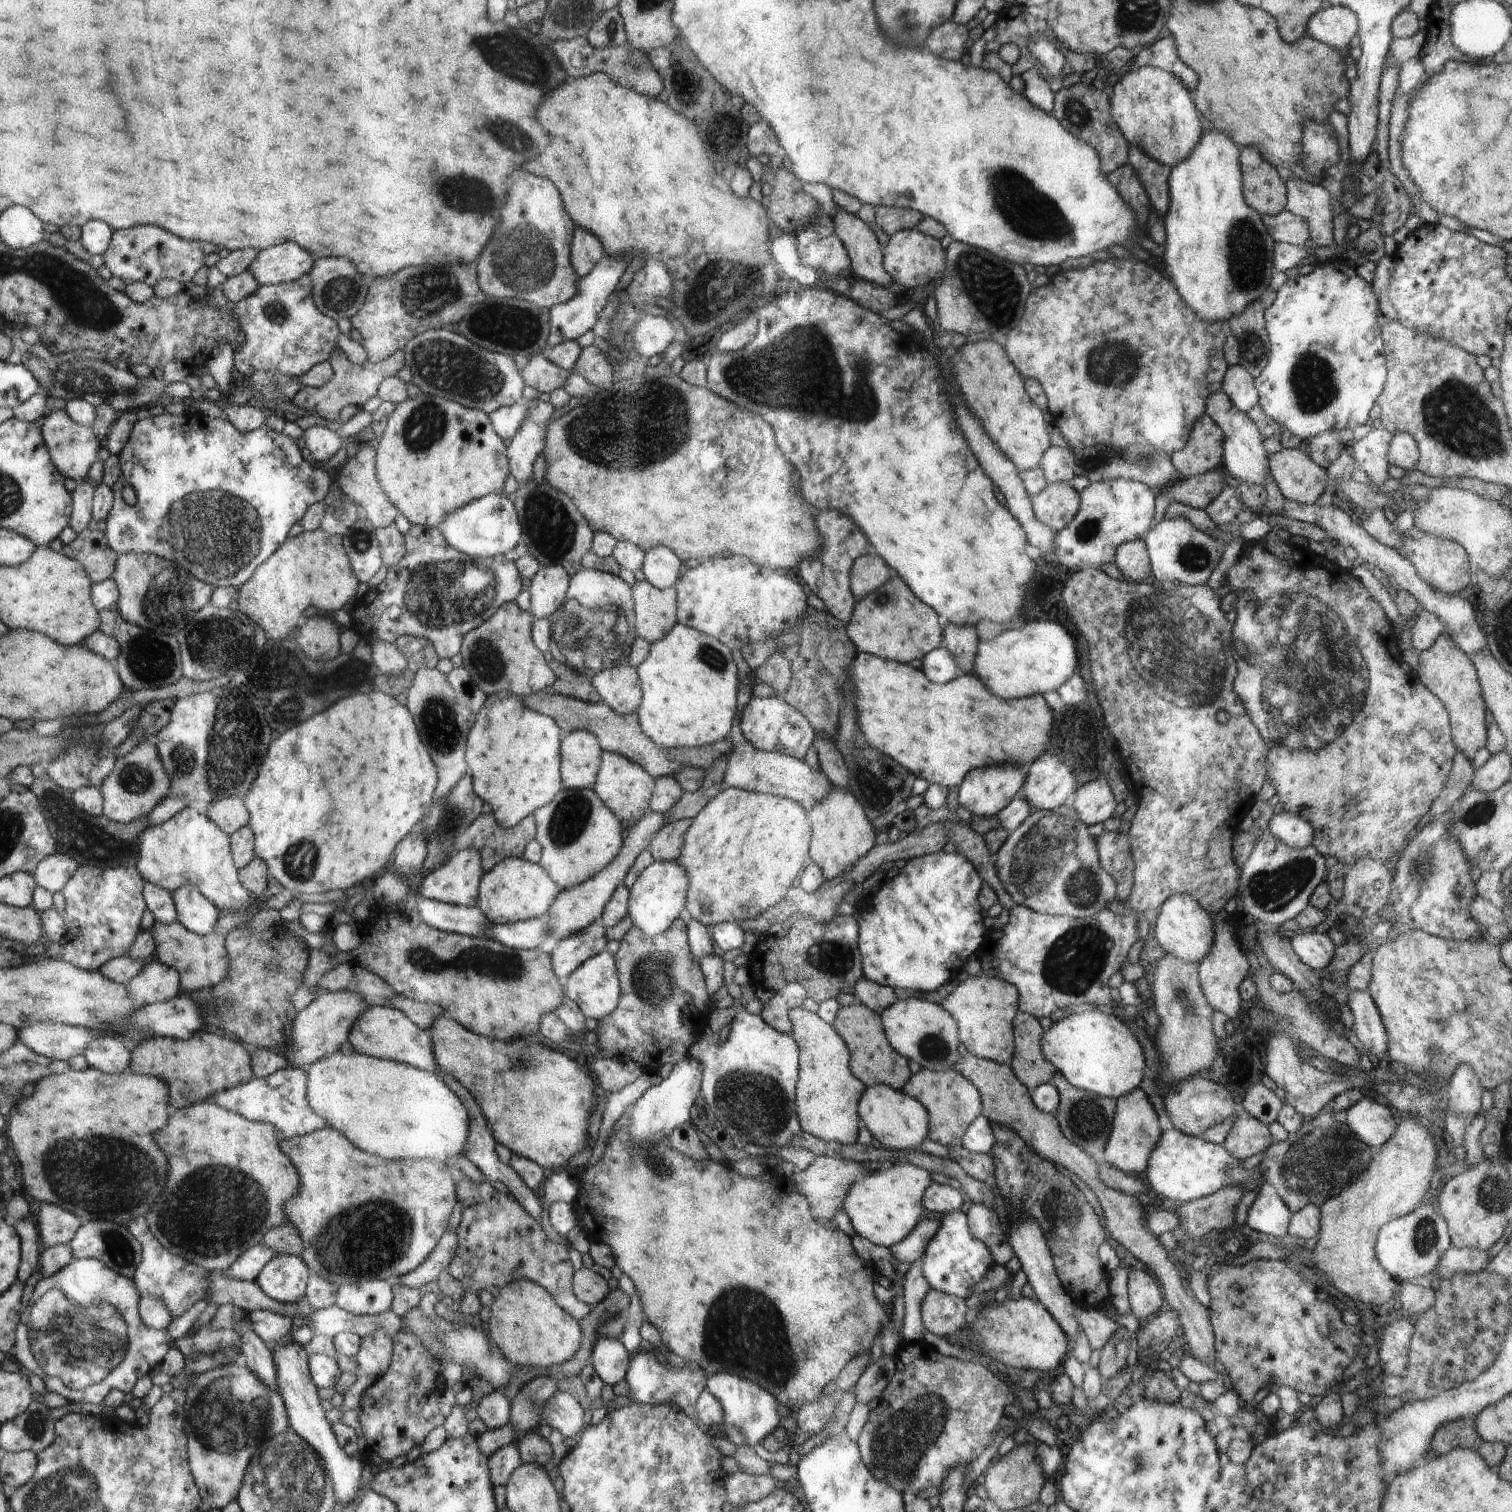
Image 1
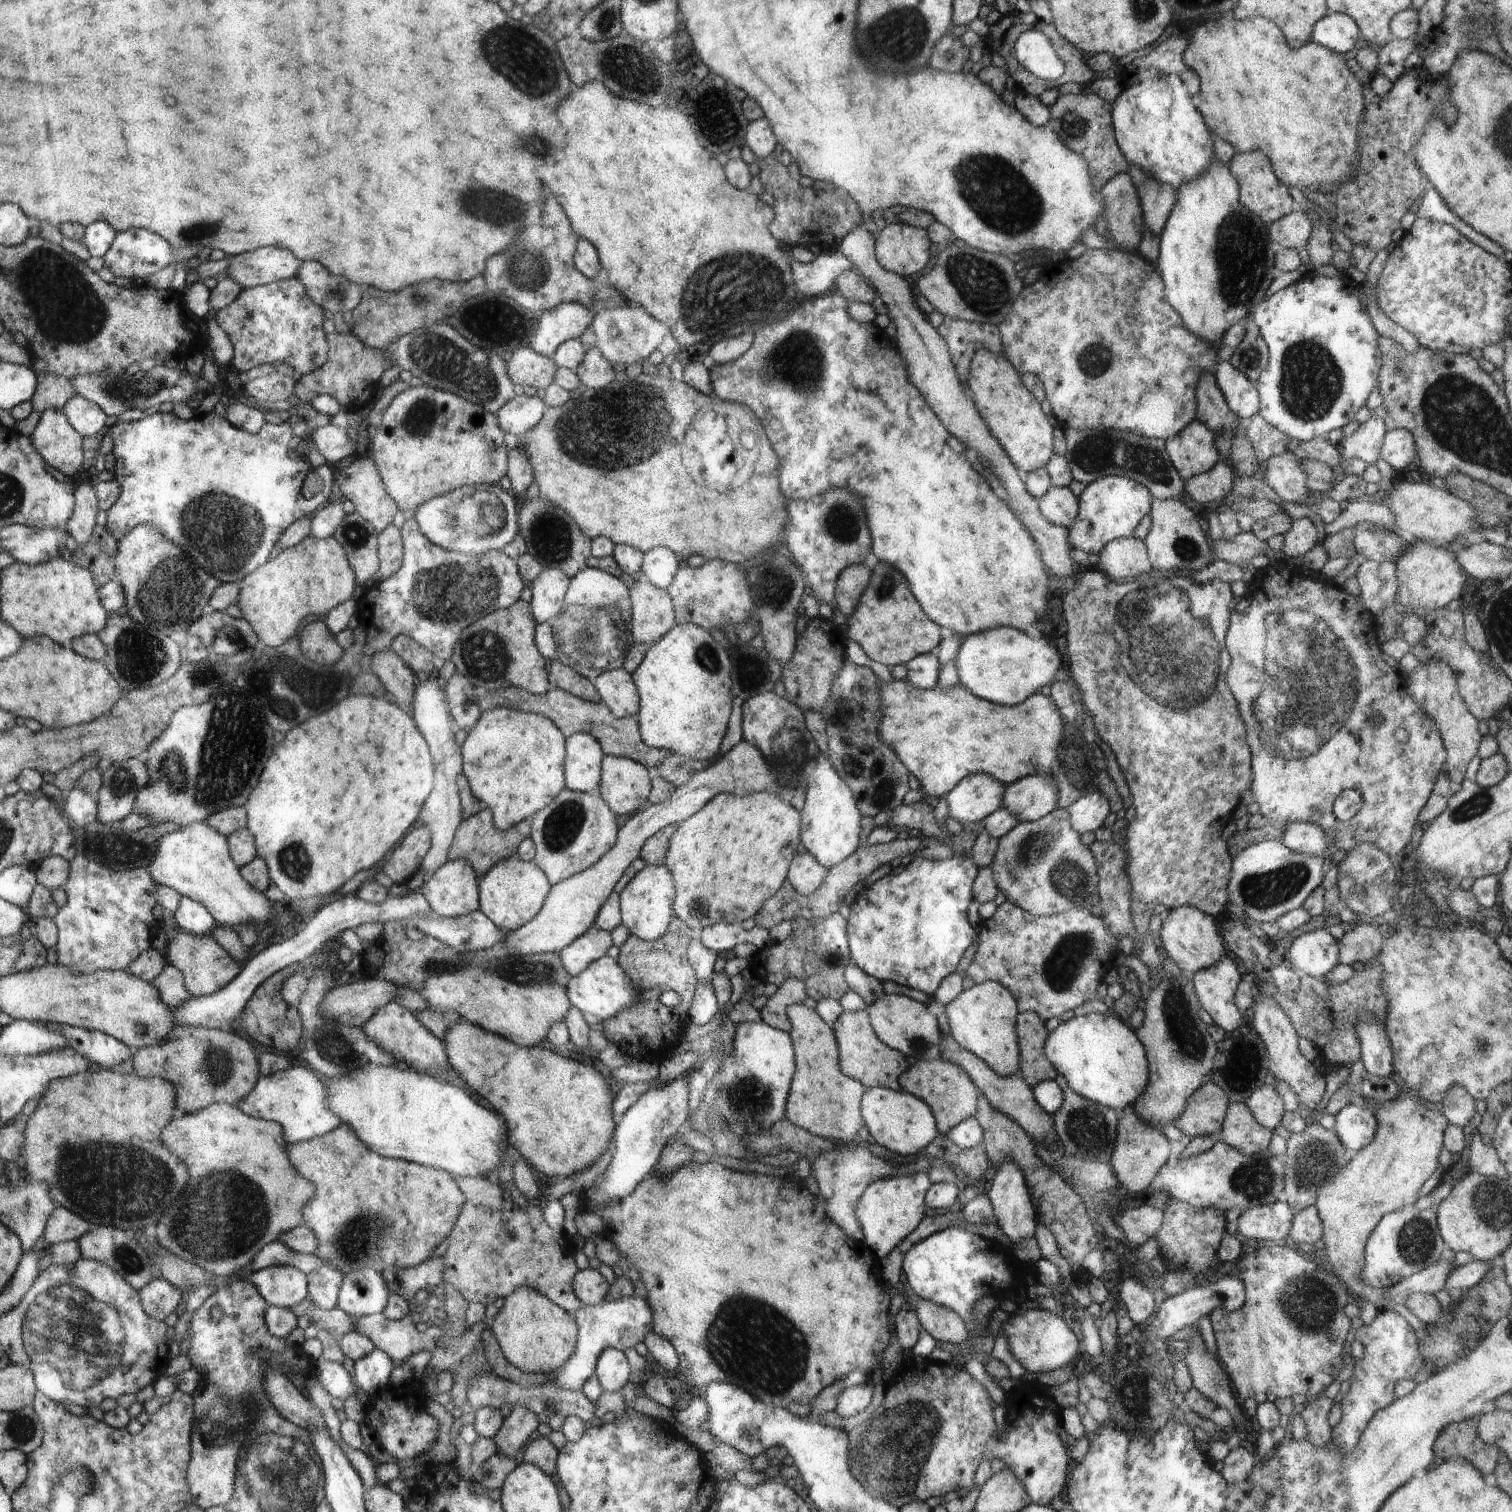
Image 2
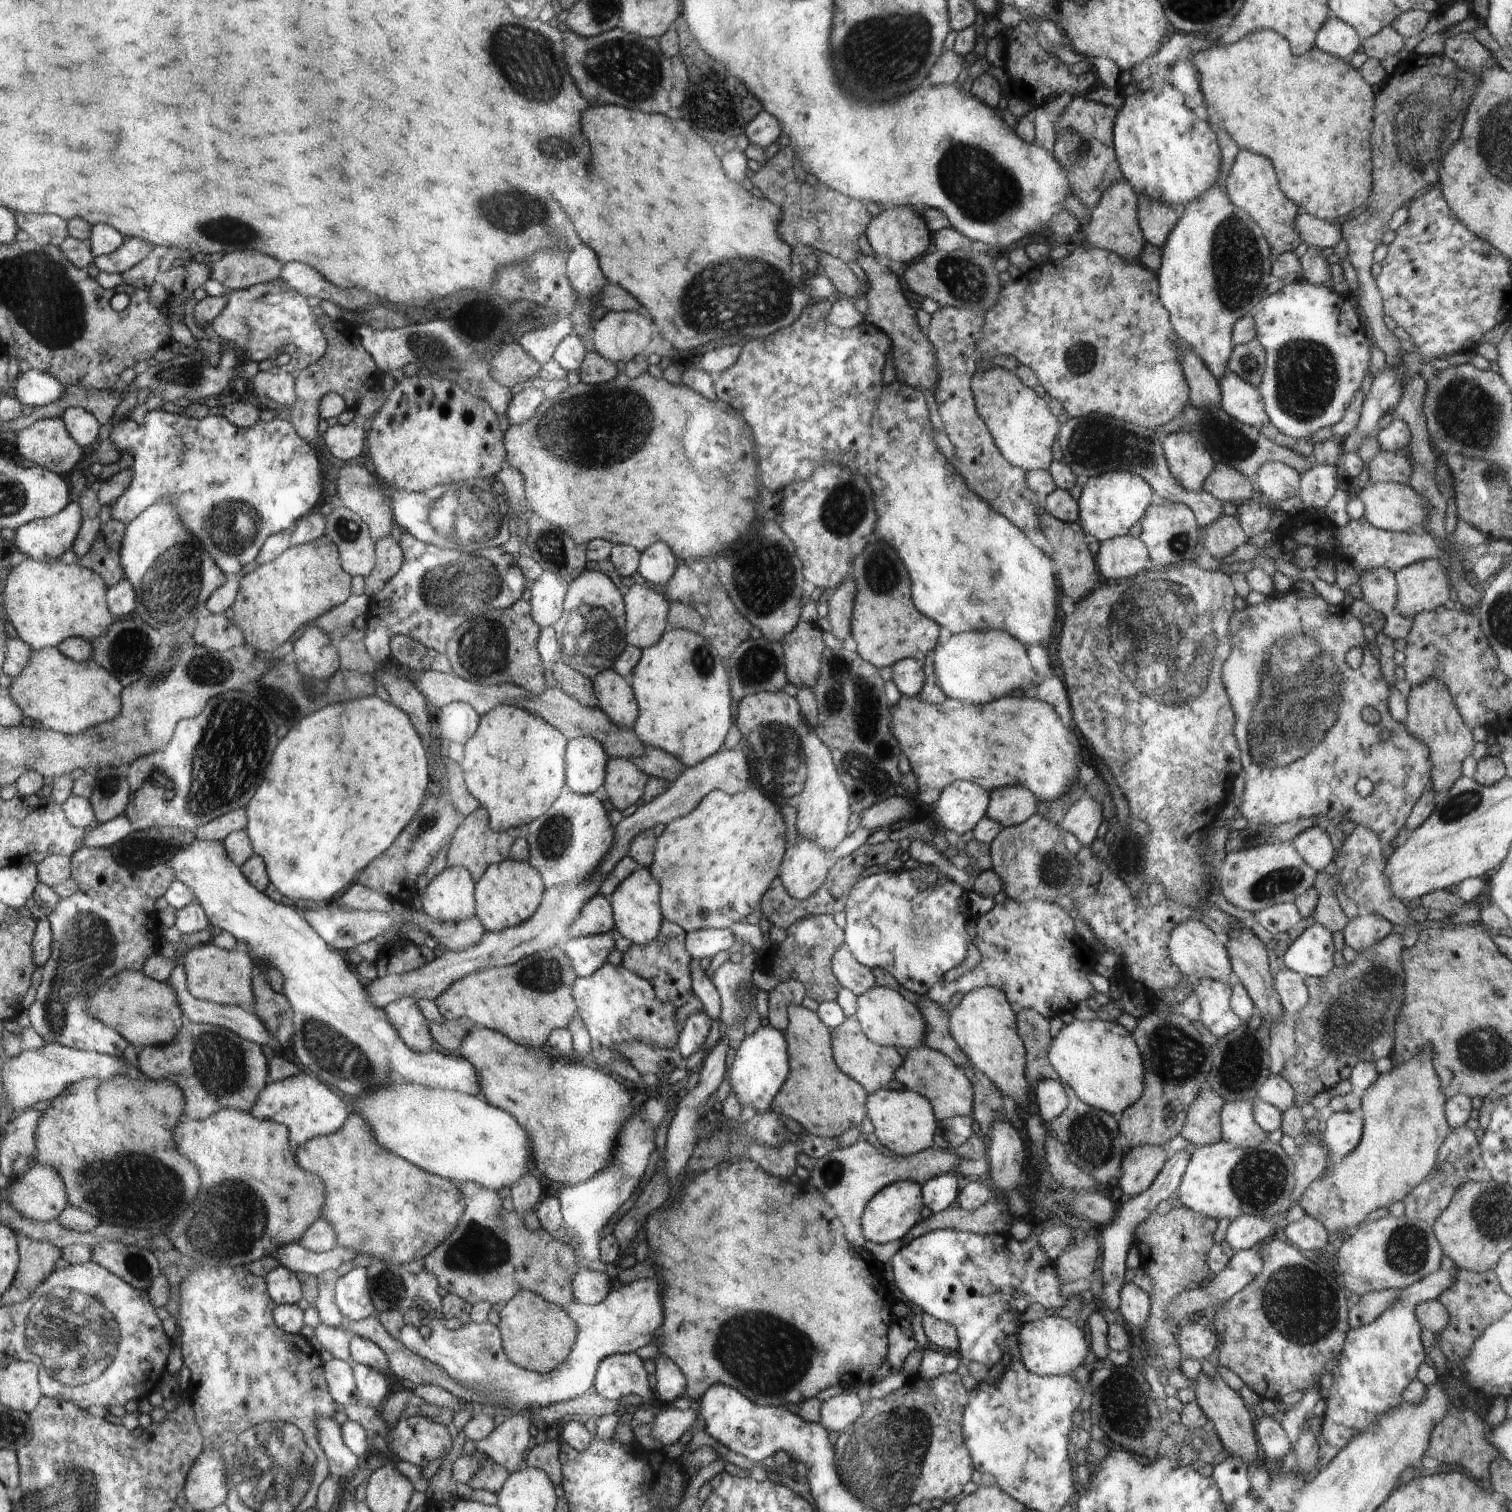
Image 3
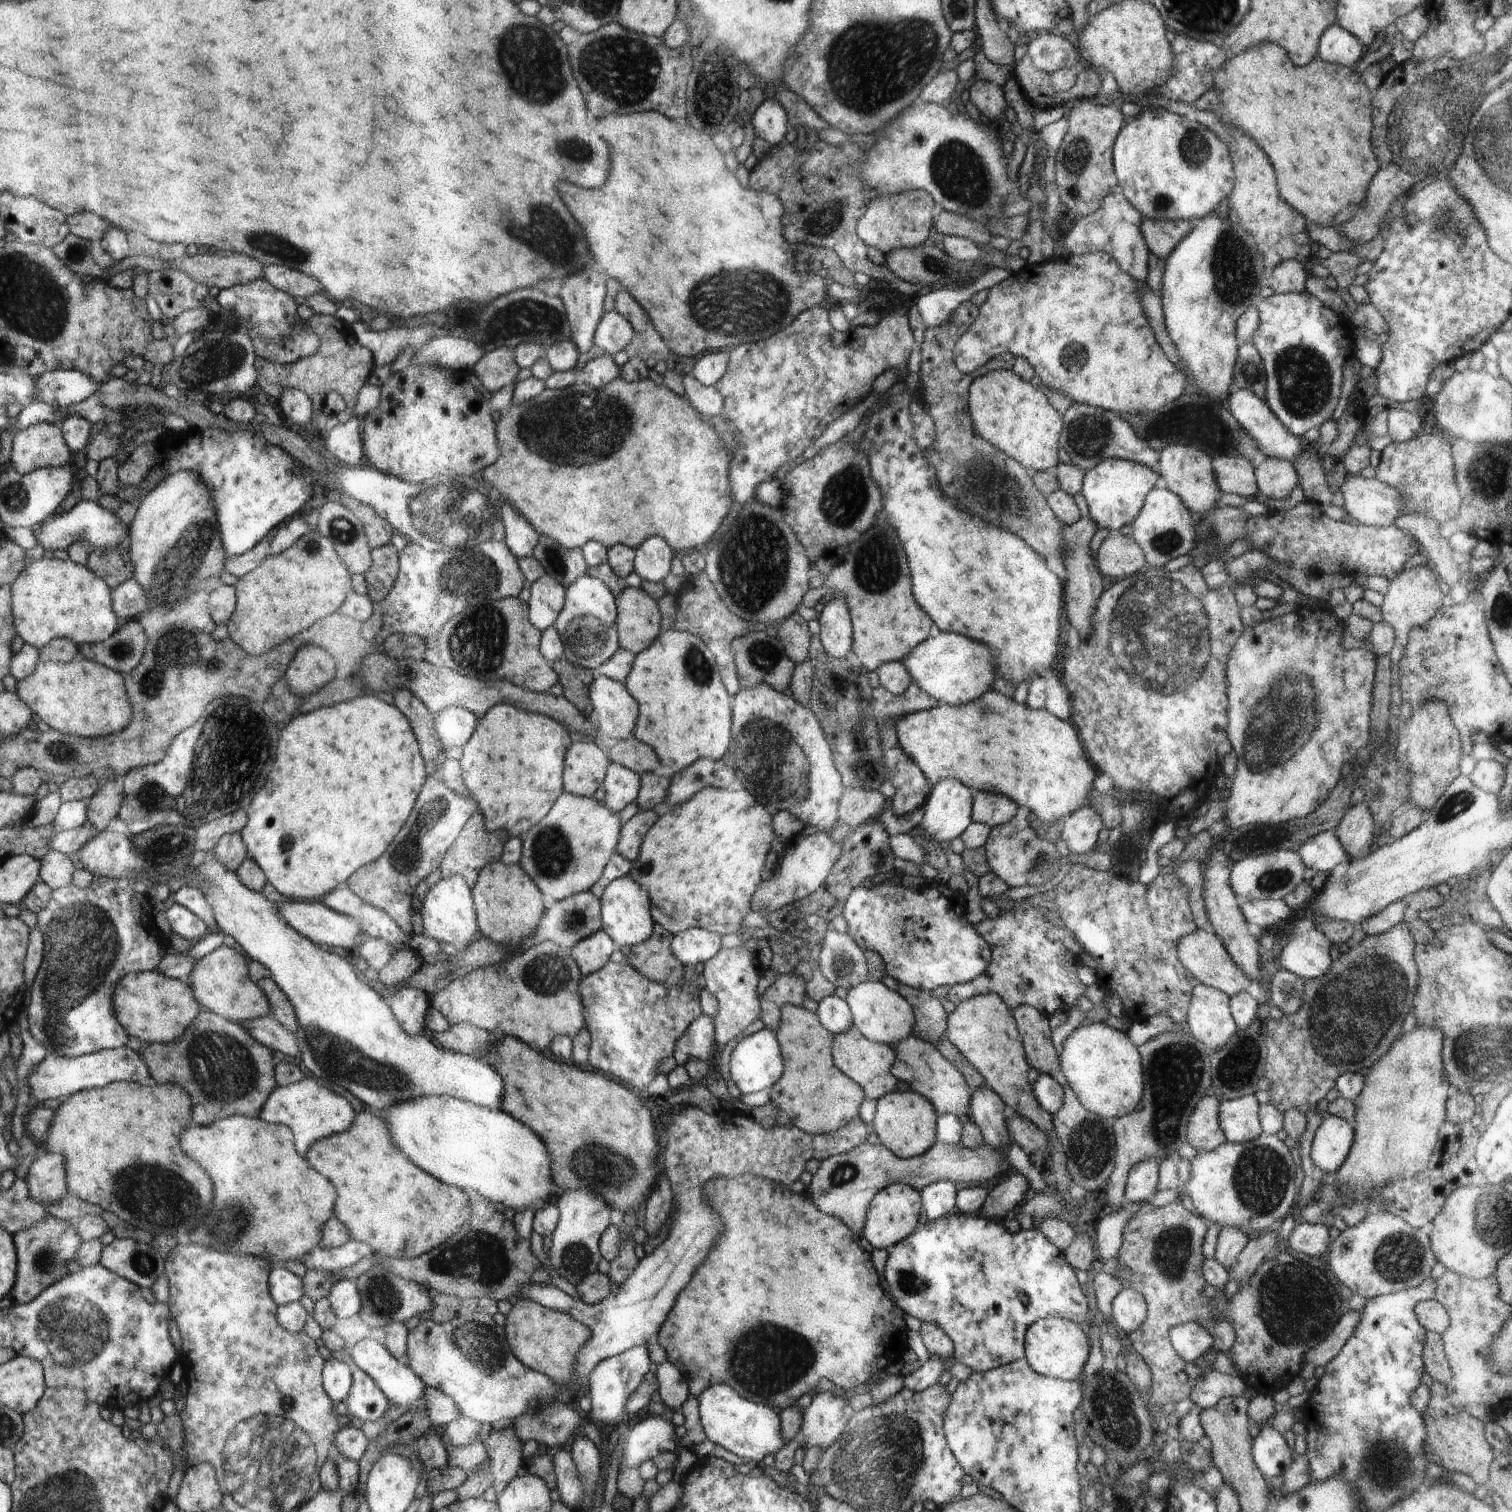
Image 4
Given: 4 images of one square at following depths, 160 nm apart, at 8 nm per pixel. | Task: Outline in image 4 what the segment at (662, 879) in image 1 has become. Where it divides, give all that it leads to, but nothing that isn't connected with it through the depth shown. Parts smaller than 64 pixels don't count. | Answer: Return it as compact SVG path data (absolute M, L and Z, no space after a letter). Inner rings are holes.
M630 875L610 882L599 900L604 924L602 930L607 932L616 945L621 947L634 946L651 938L656 923L651 912L651 896L647 889L637 883Z

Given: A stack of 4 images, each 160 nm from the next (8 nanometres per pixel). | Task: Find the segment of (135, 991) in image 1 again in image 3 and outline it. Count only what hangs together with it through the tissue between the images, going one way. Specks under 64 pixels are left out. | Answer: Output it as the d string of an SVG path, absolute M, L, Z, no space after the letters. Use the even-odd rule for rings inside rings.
M177 960L176 968L173 969L169 982L176 988L176 993L179 994L180 1005L183 1006L184 1017L187 1017L191 1022L212 1024L220 1026L221 1028L226 1028L227 1030L232 1030L232 1032L238 1034L238 1036L243 1037L244 1040L254 1042L255 1044L263 1045L271 1043L272 1045L275 1045L266 1026L264 1026L258 1016L255 1016L252 1010L246 1011L241 1008L241 1006L230 1006L230 1004L222 1006L222 1004L196 999L194 996L191 996L190 992L187 990L186 970L181 961Z

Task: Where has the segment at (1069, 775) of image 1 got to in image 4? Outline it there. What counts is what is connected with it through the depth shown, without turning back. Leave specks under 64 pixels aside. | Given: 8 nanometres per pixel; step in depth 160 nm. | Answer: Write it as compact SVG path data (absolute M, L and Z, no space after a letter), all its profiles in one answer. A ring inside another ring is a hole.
M976 791L974 820L997 827L1007 823L1019 810L1019 804L1001 794Z

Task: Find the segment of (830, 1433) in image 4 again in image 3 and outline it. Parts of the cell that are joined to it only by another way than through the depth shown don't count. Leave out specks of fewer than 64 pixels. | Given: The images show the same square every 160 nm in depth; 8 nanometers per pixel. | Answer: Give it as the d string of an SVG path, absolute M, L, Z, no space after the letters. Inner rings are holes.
M846 1391L825 1400L820 1404L820 1426L829 1433L842 1433L848 1424L852 1424L862 1414L862 1406L856 1394Z

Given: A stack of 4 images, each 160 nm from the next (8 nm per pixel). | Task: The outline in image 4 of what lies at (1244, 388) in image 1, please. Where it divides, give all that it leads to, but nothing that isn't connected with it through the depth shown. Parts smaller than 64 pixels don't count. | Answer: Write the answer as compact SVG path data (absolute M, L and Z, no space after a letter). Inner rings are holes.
M1236 389L1230 390L1230 394L1225 401L1226 406L1232 413L1232 416L1240 423L1242 428L1248 431L1248 434L1254 438L1259 446L1259 449L1264 452L1266 457L1274 457L1293 462L1299 457L1299 454L1304 450L1302 448L1306 443L1302 438L1294 436L1280 421L1279 418L1272 412L1264 399L1256 396L1251 390Z

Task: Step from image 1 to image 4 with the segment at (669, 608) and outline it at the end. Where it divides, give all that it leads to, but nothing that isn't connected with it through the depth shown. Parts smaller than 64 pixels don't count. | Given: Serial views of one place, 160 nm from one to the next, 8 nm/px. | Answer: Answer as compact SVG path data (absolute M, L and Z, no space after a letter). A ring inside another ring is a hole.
M626 587L619 604L620 644L634 655L646 651L660 632L660 612L651 596L641 587Z

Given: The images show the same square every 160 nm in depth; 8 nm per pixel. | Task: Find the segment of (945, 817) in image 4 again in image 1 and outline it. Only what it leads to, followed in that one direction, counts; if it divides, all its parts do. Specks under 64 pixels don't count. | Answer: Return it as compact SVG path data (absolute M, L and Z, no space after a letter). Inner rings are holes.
M998 764L976 768L964 784L960 784L959 804L978 816L994 816L1020 795L1025 783L1024 767Z

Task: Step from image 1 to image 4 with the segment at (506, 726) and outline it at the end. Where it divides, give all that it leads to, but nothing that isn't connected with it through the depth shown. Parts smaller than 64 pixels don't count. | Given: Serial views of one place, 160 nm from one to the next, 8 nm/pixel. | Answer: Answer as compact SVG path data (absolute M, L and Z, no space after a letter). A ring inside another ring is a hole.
M508 702L496 703L478 722L478 728L463 746L460 758L463 783L471 789L472 798L483 813L488 831L506 831L510 837L523 837L530 828L550 812L562 794L564 754L572 742L567 728L545 714L531 713Z

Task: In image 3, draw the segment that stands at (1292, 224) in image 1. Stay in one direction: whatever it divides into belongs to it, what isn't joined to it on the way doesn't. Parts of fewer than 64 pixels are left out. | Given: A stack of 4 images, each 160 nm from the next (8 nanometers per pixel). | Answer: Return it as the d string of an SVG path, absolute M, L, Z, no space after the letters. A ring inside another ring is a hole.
M1299 212L1297 222L1294 222L1294 228L1298 228L1302 243L1318 249L1337 246L1341 225L1315 218L1306 212Z

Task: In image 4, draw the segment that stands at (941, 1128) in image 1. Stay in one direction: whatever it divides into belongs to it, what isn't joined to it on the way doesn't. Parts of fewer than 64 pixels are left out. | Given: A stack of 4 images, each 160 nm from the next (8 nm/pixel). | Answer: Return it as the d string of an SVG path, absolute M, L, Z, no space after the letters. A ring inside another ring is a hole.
M914 1034L896 1044L896 1052L897 1059L893 1065L892 1073L900 1081L908 1084L910 1090L927 1097L941 1115L952 1113L963 1119L962 1114L966 1114L968 1106L971 1105L968 1086L966 1086L966 1082L962 1078L963 1073L958 1072L955 1065L934 1044L916 1038Z

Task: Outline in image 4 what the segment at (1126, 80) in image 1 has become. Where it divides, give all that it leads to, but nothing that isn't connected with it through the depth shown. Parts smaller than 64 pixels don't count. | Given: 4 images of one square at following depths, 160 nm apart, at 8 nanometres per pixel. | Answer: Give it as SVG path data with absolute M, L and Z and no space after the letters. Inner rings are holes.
M1164 108L1142 111L1130 122L1124 123L1113 144L1113 165L1119 191L1144 218L1149 219L1184 219L1196 222L1212 212L1216 204L1231 193L1235 179L1229 147L1197 120L1191 121Z

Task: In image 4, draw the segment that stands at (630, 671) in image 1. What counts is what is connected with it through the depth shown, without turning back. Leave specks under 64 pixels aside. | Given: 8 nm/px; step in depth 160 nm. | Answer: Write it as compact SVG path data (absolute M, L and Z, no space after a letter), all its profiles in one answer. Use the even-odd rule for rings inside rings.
M595 674L590 697L593 718L602 734L618 739L632 736L639 715L639 701L631 695L626 684Z

